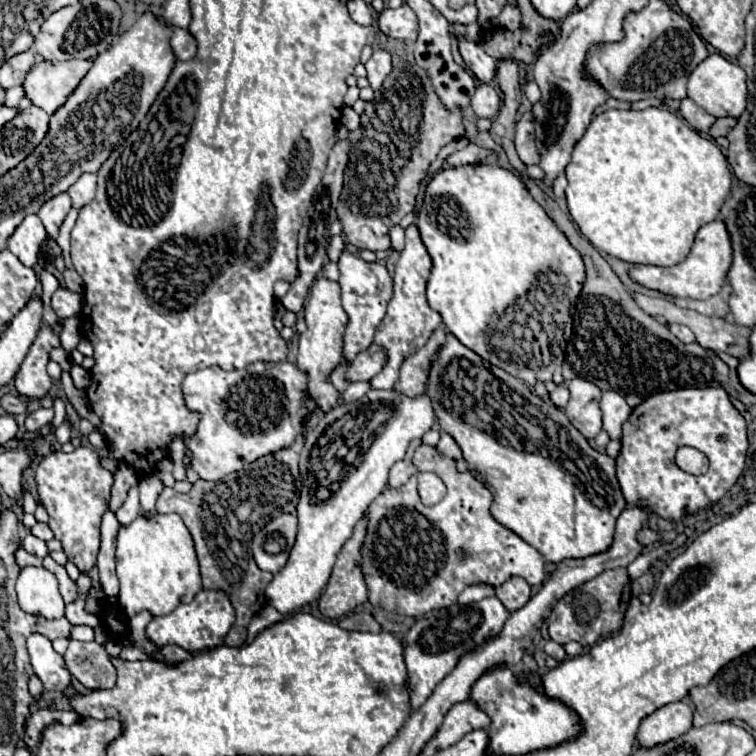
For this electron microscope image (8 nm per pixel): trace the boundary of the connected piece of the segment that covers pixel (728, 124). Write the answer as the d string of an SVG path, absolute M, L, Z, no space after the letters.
M718 118L718 120L714 122L714 126L708 130L708 134L710 134L712 138L726 136L734 124L736 124L736 120L734 120L734 118Z

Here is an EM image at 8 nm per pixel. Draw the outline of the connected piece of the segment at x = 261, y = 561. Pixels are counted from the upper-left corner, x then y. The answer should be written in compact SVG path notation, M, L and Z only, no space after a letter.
M280 514L270 520L252 542L252 554L260 570L276 574L284 568L290 548L296 542L298 518L294 514Z

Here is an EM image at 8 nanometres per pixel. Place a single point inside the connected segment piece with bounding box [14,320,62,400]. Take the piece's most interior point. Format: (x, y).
(32, 380)

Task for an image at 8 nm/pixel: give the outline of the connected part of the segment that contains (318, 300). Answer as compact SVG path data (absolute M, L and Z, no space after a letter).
M318 278L310 290L310 298L304 306L304 316L308 324L308 332L300 336L300 352L296 358L296 366L306 372L306 394L310 400L316 402L314 412L328 412L334 406L334 384L330 382L330 372L342 360L342 336L348 324L348 314L340 302L340 286L338 282Z

